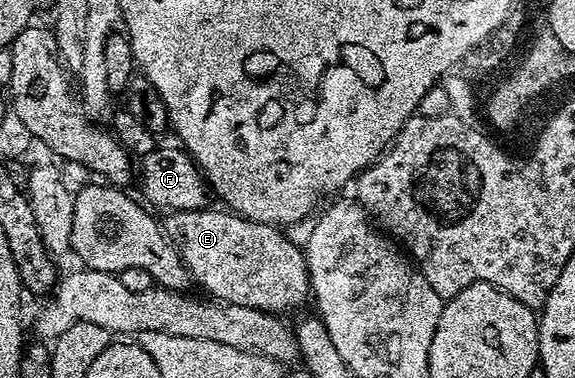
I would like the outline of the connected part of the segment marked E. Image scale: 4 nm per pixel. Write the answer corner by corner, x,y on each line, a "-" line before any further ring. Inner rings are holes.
201,209
199,211
174,211
165,214
162,219
162,226
164,234
172,240
178,253
182,257
182,261
186,265
186,269
194,280
195,286
201,287
201,292
207,293
213,300
229,303
230,305
246,305
247,307
253,307
254,309
262,309
263,311
270,311
273,313
285,313
291,307
300,307
304,302
309,302
312,294
312,286
310,285
310,277
308,276
308,266
306,265
306,257
302,250
301,244
291,243
286,236
283,235
279,226
271,223
256,223
252,219
246,219
243,215
233,213
228,209
219,209
220,211
212,211
213,209

